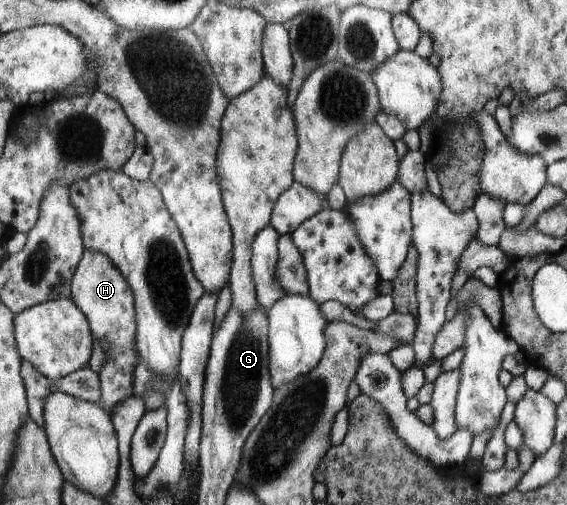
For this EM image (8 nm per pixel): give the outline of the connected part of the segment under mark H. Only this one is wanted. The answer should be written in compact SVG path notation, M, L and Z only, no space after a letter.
M84 249L80 262L71 278L71 299L88 319L90 330L101 342L110 344L106 360L99 374L101 382L100 406L108 413L118 402L133 394L133 374L140 358L134 353L137 322L133 292L127 280L100 251Z

